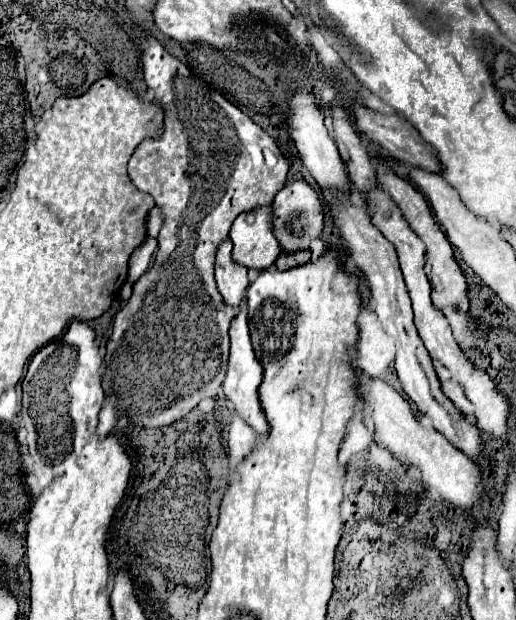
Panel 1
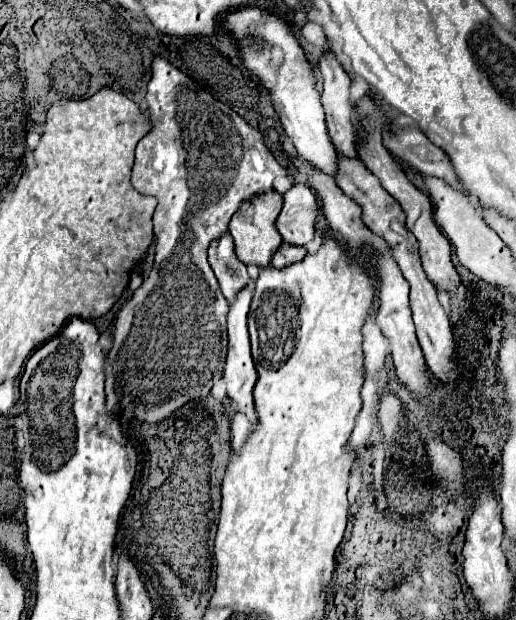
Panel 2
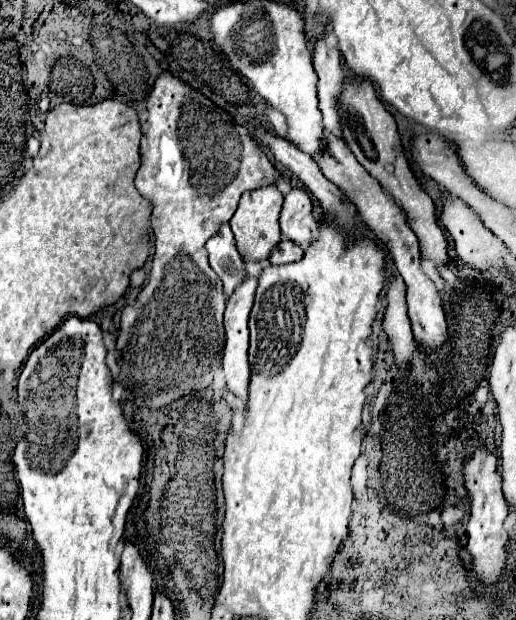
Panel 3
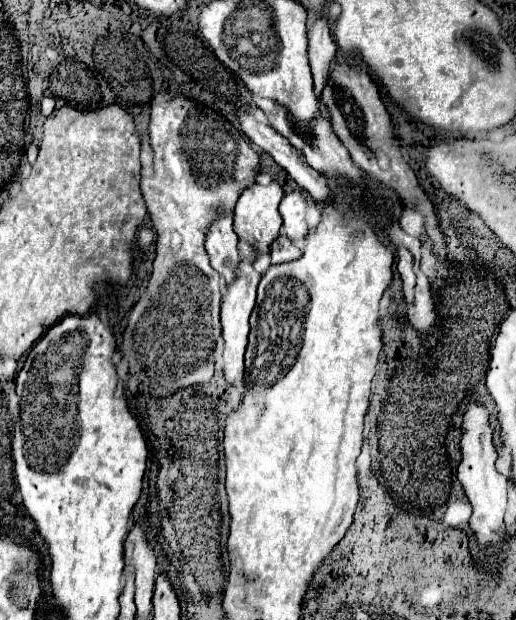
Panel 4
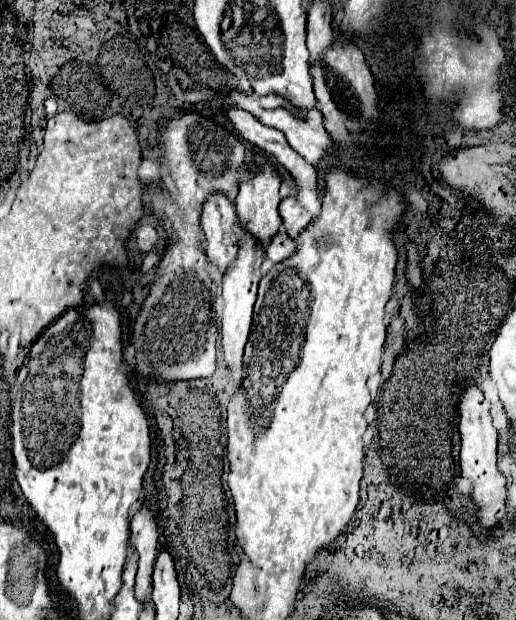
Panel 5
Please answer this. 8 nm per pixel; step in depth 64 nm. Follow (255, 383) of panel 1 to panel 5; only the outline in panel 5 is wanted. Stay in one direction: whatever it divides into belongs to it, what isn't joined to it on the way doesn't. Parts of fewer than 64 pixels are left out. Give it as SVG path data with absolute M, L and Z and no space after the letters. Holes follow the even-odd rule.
M240 234L240 250L238 250L238 258L234 260L232 268L226 272L224 282L222 282L222 344L224 344L224 360L228 364L230 370L238 370L242 368L242 354L244 354L244 346L248 342L248 334L250 334L250 326L252 326L252 308L256 302L256 290L258 290L258 282L262 278L260 272L260 264L262 264L262 254L264 254L264 246L258 244L252 236L248 234Z

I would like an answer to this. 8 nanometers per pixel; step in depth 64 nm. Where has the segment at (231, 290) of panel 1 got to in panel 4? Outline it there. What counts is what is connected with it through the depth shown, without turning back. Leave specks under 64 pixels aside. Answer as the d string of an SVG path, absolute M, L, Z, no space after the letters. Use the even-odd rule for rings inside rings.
M232 214L222 216L212 224L206 238L206 252L210 256L212 268L226 280L226 284L234 282L238 274L240 254L238 254L238 236L232 230Z

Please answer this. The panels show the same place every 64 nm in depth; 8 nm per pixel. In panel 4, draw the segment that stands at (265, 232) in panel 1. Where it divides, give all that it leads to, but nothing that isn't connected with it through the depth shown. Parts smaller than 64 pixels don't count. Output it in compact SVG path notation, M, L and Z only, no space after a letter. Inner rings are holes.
M270 182L268 186L254 184L254 186L246 188L242 192L242 196L238 198L238 204L236 204L236 210L234 210L234 232L238 234L240 240L248 242L256 250L256 254L268 252L272 242L280 234L282 218L280 218L280 212L278 212L278 204L280 204L282 196L284 196L284 192L282 192L280 184Z

